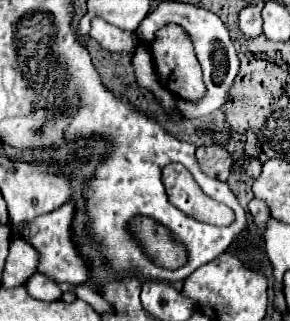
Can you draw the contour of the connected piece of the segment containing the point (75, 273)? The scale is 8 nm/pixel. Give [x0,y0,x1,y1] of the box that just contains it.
[16,203,90,283]

